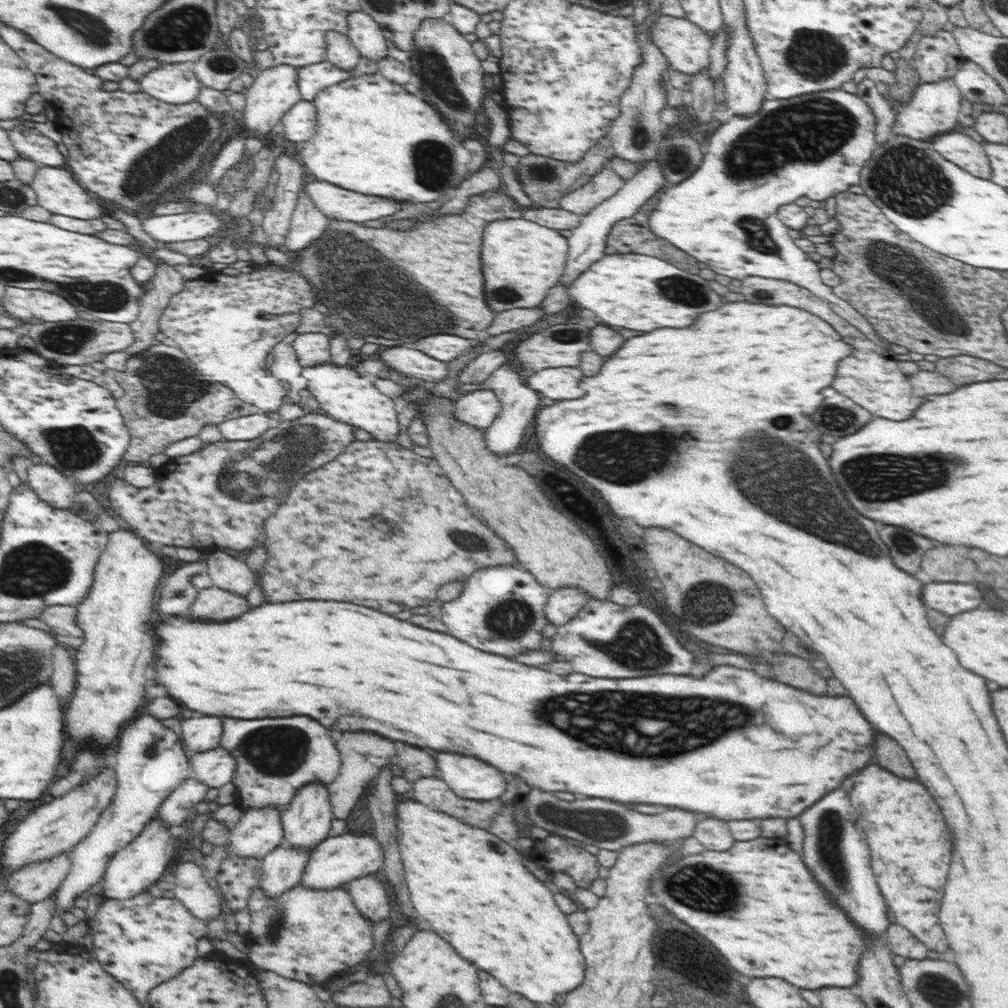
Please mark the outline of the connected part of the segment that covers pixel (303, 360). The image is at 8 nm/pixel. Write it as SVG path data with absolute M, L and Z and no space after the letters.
M326 332L299 333L292 343L302 367L328 363L331 358L330 339Z

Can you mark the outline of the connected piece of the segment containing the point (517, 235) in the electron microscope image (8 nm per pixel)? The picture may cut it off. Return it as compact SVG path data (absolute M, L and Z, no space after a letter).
M522 218L488 224L481 248L482 272L486 280L484 296L488 306L496 313L511 308L538 307L564 274L569 249L566 242L566 237L556 230Z

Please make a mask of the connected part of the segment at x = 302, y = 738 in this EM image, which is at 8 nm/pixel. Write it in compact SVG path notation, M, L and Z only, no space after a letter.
M306 716L294 718L262 718L262 720L236 720L236 718L222 718L222 736L219 747L231 753L236 760L236 776L231 782L235 784L240 796L240 806L246 808L268 808L275 806L283 810L294 796L296 790L310 782L330 784L336 780L341 766L341 756L330 736L330 730L314 722Z

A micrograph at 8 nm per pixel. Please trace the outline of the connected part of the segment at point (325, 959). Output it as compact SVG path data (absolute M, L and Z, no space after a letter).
M302 884L288 892L270 898L259 886L252 888L248 898L251 923L246 942L250 947L247 954L262 970L300 982L321 984L328 978L306 978L306 976L332 976L362 962L374 948L372 924L362 918L346 888L312 890Z

